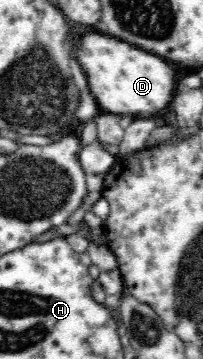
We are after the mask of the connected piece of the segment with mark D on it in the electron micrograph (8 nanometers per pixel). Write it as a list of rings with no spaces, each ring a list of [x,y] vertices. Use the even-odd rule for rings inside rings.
[[[100,33],[84,35],[84,39],[80,41],[78,59],[80,65],[84,65],[88,85],[96,101],[110,113],[122,117],[154,117],[170,105],[177,91],[176,73],[166,61],[114,37],[106,37]]]

